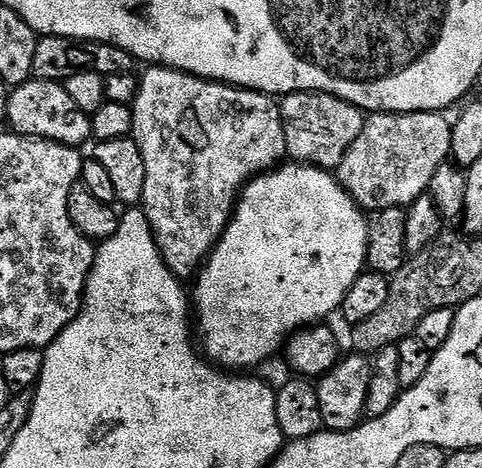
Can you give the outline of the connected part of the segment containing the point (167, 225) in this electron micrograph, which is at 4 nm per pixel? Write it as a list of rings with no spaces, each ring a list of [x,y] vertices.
[[[148,66],[138,80],[138,91],[135,95],[132,110],[134,123],[133,140],[140,147],[141,156],[145,161],[145,187],[141,209],[151,226],[155,244],[159,246],[159,256],[165,265],[180,279],[187,281],[198,272],[199,268],[207,261],[208,255],[222,238],[227,226],[231,224],[231,217],[235,214],[235,205],[243,188],[257,175],[262,175],[282,164],[288,158],[285,145],[285,129],[283,128],[283,112],[280,104],[270,95],[262,95],[260,91],[248,91],[242,87],[232,87],[225,83],[217,83],[209,79],[202,79],[184,71],[175,71],[172,67]]]

